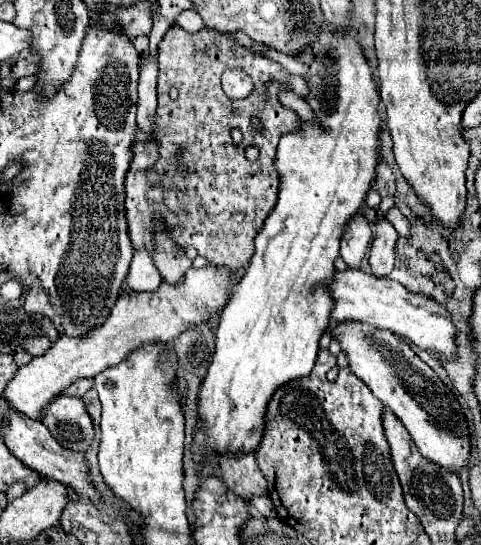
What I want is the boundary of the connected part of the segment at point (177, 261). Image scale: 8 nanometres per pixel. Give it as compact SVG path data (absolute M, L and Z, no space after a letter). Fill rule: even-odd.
M154 227L154 233L154 265L164 281L178 283L188 267L192 267L192 259L188 259L186 251L168 237L164 227Z

